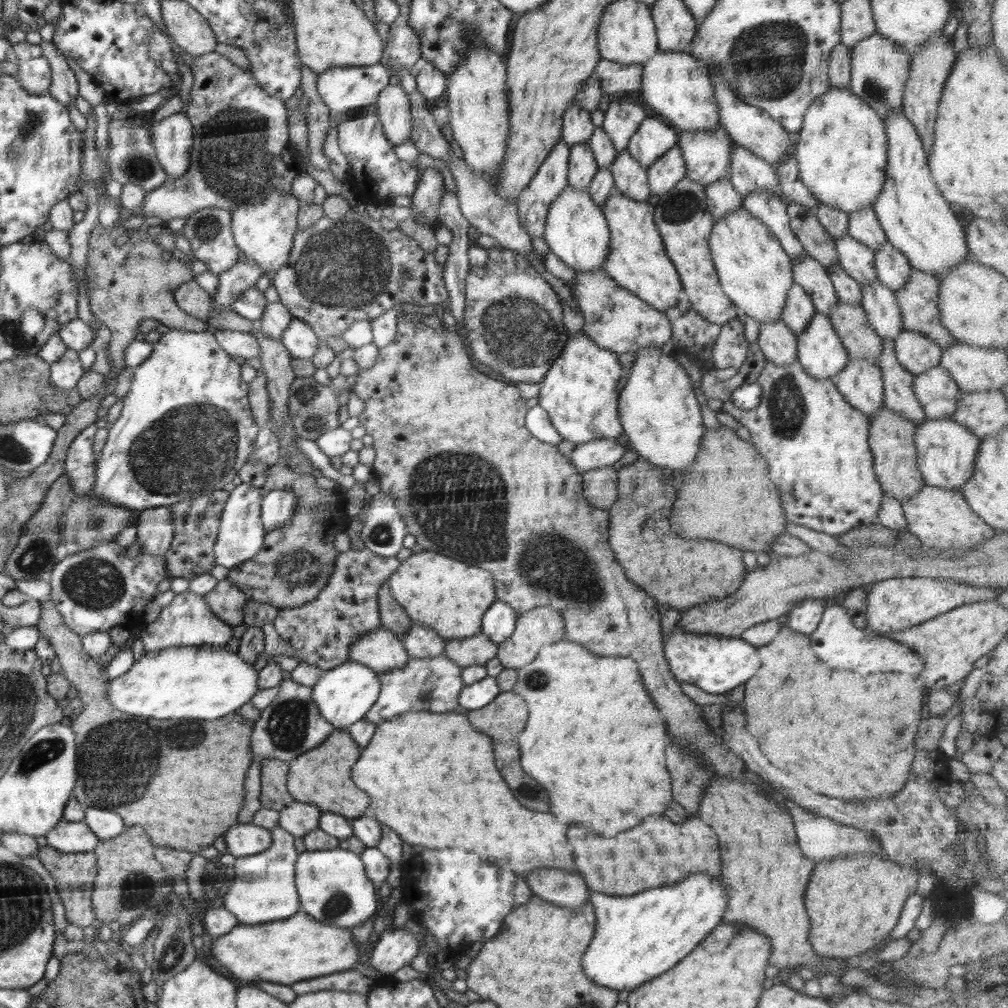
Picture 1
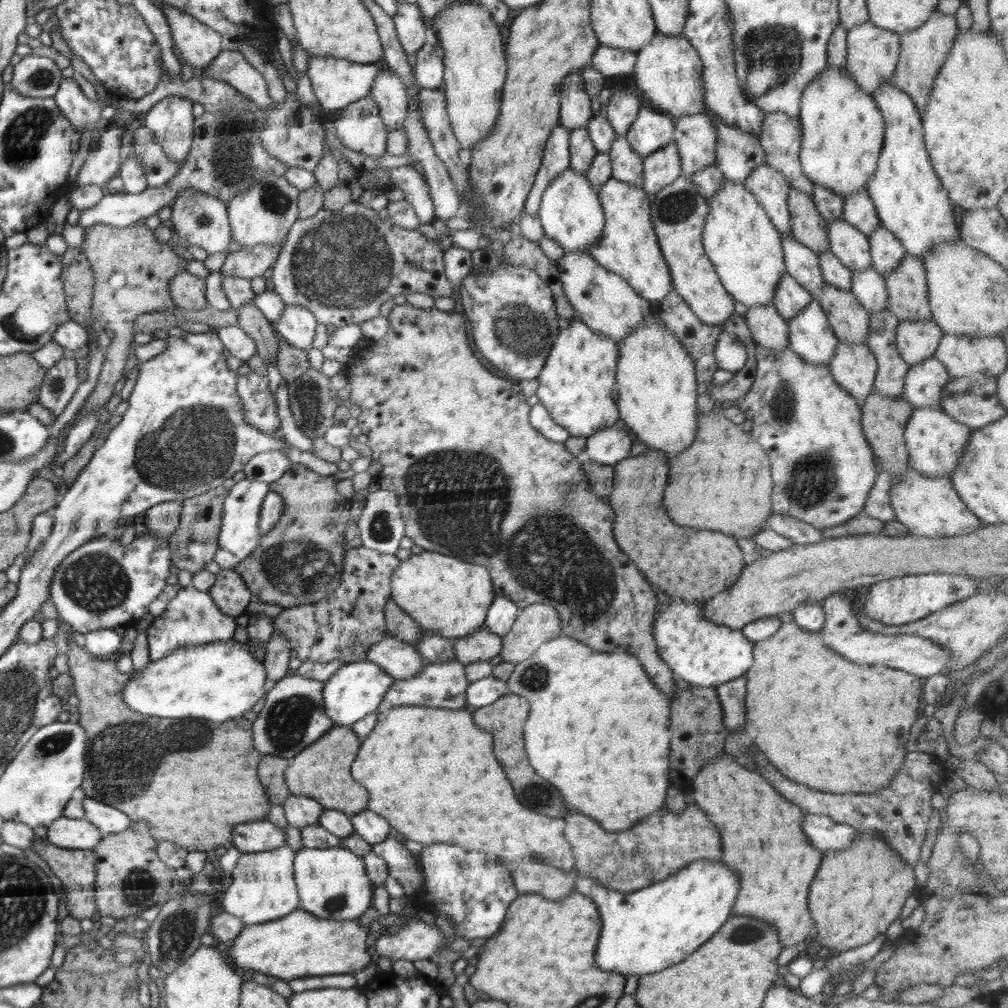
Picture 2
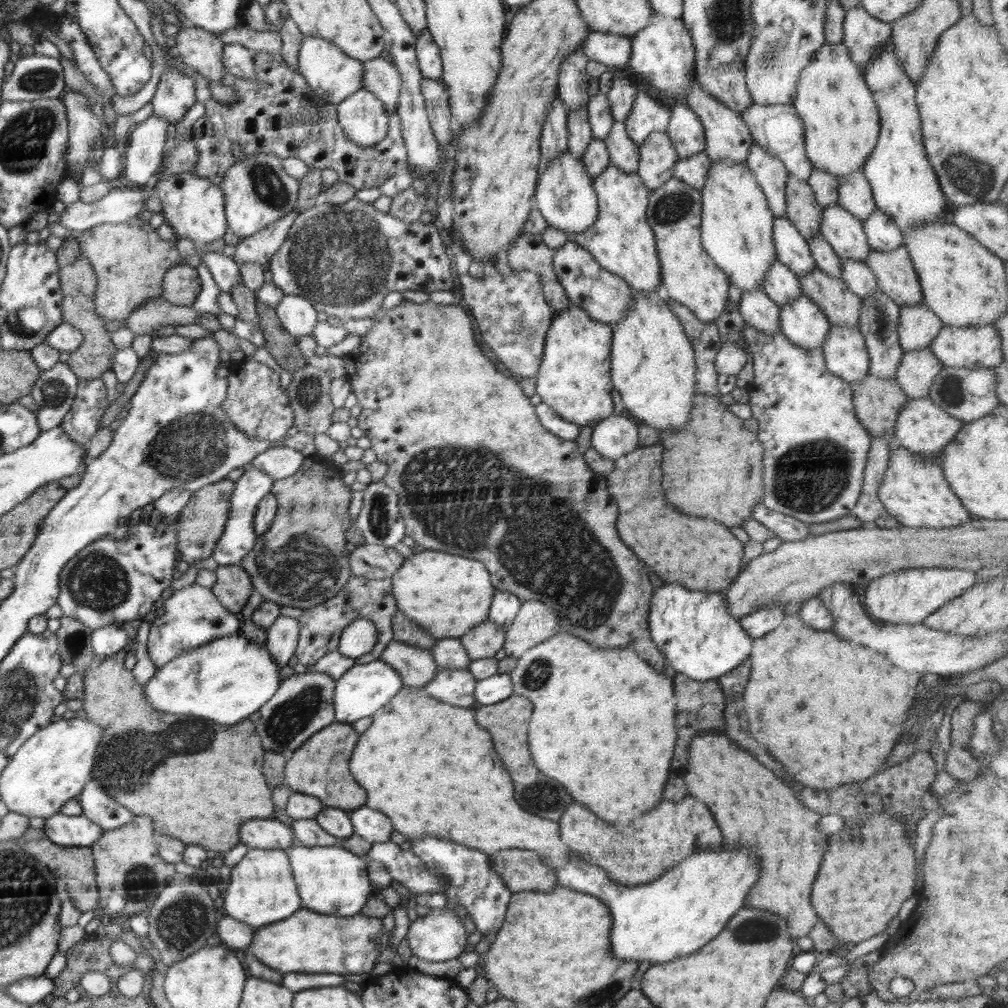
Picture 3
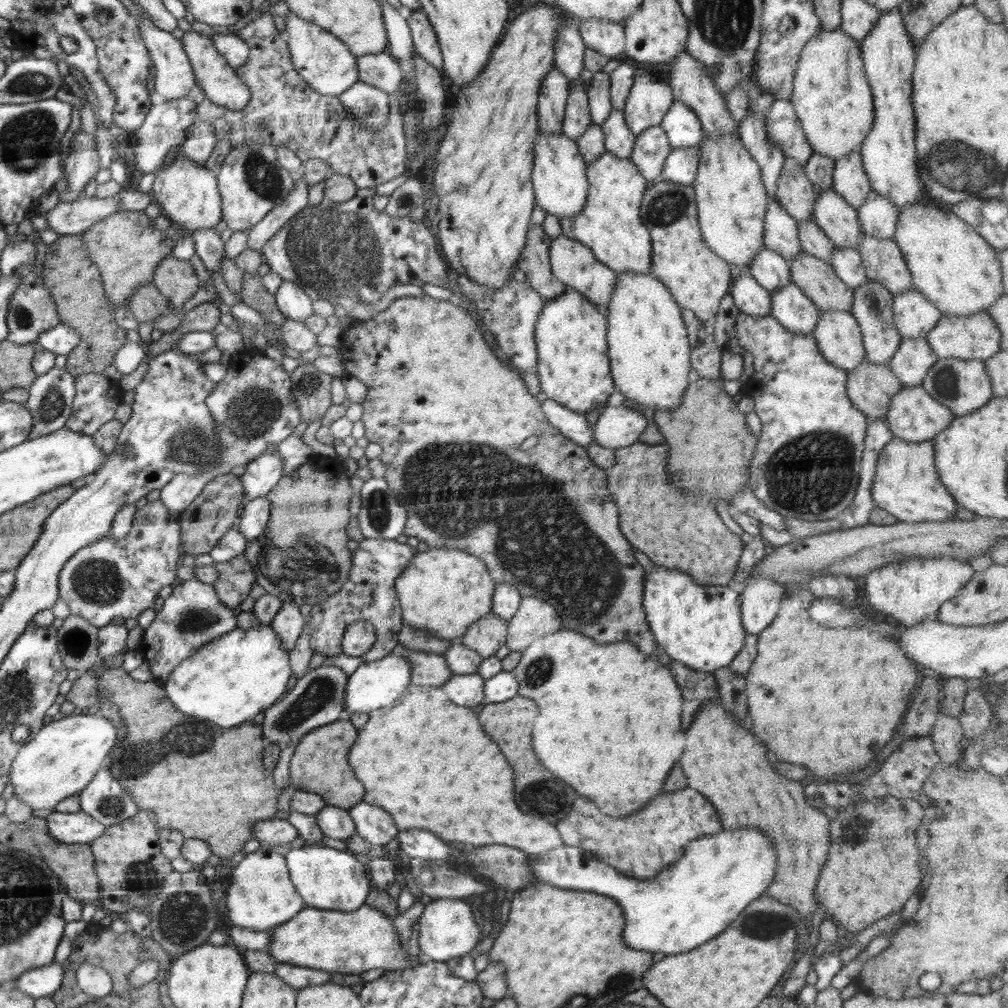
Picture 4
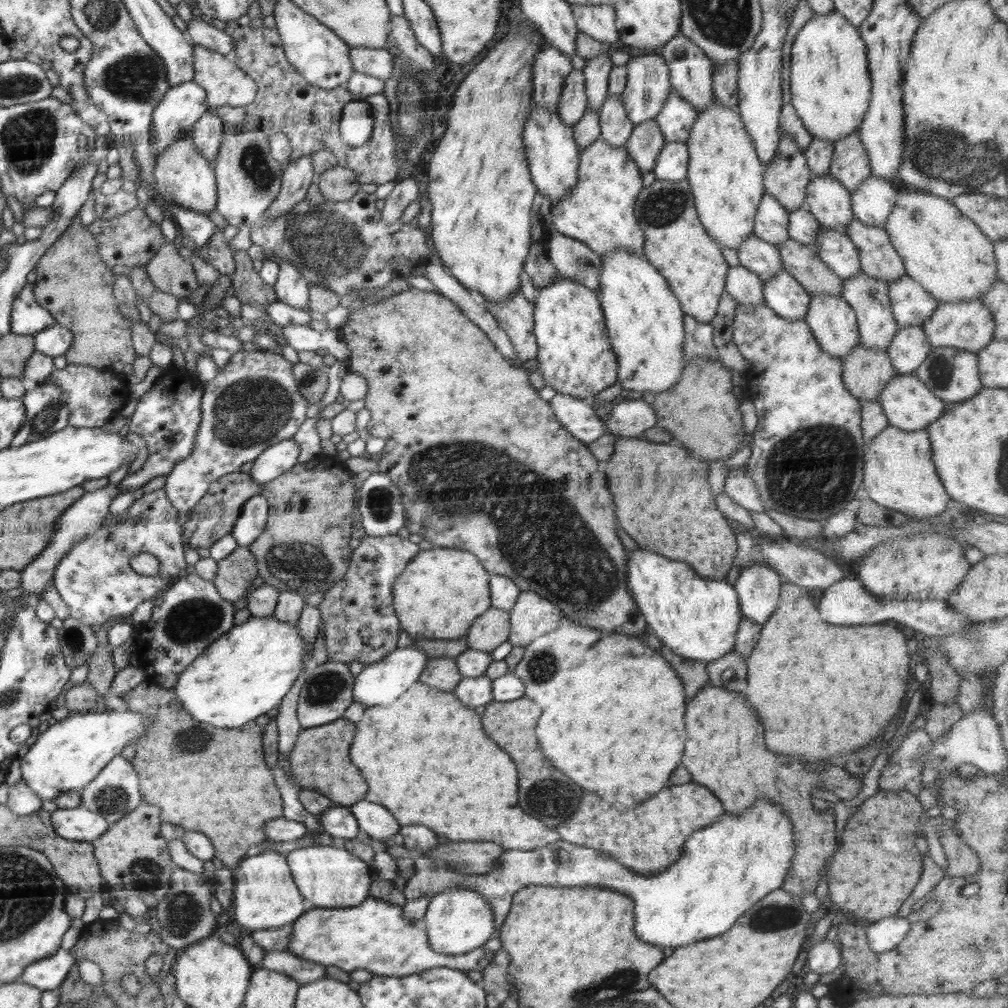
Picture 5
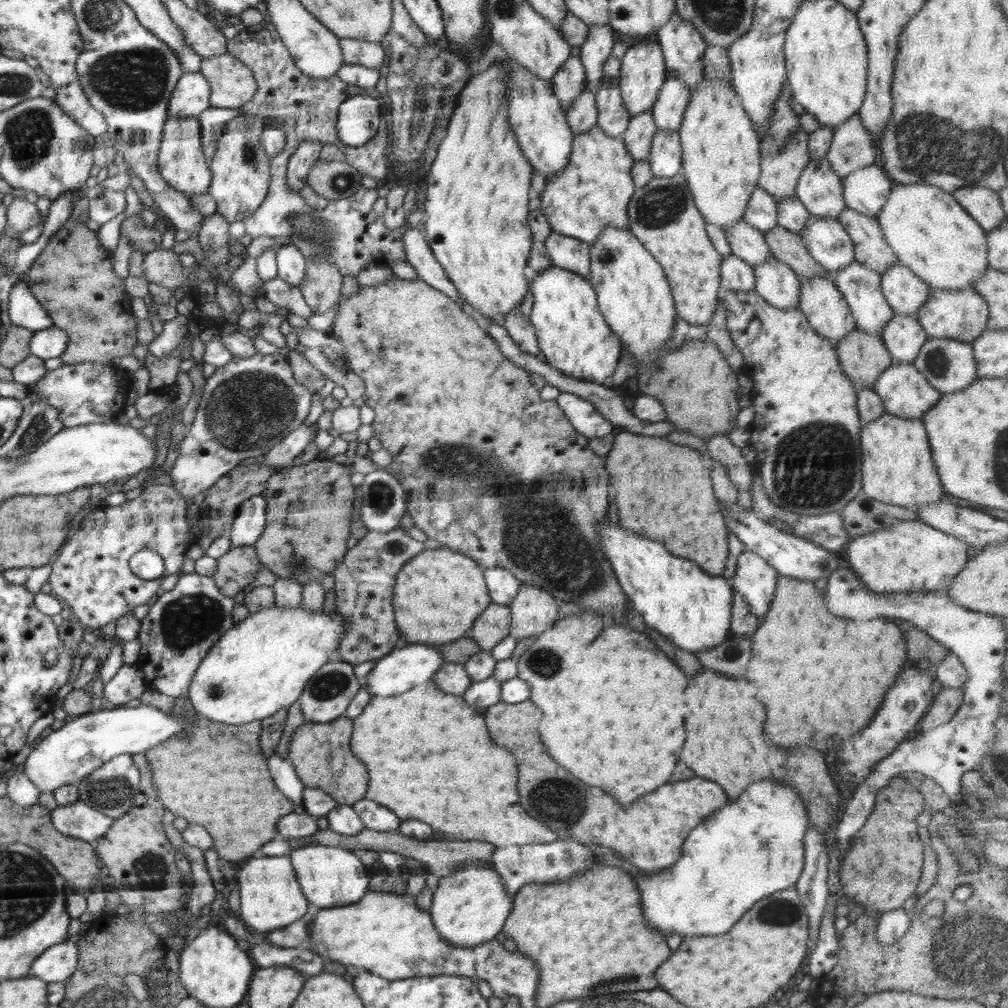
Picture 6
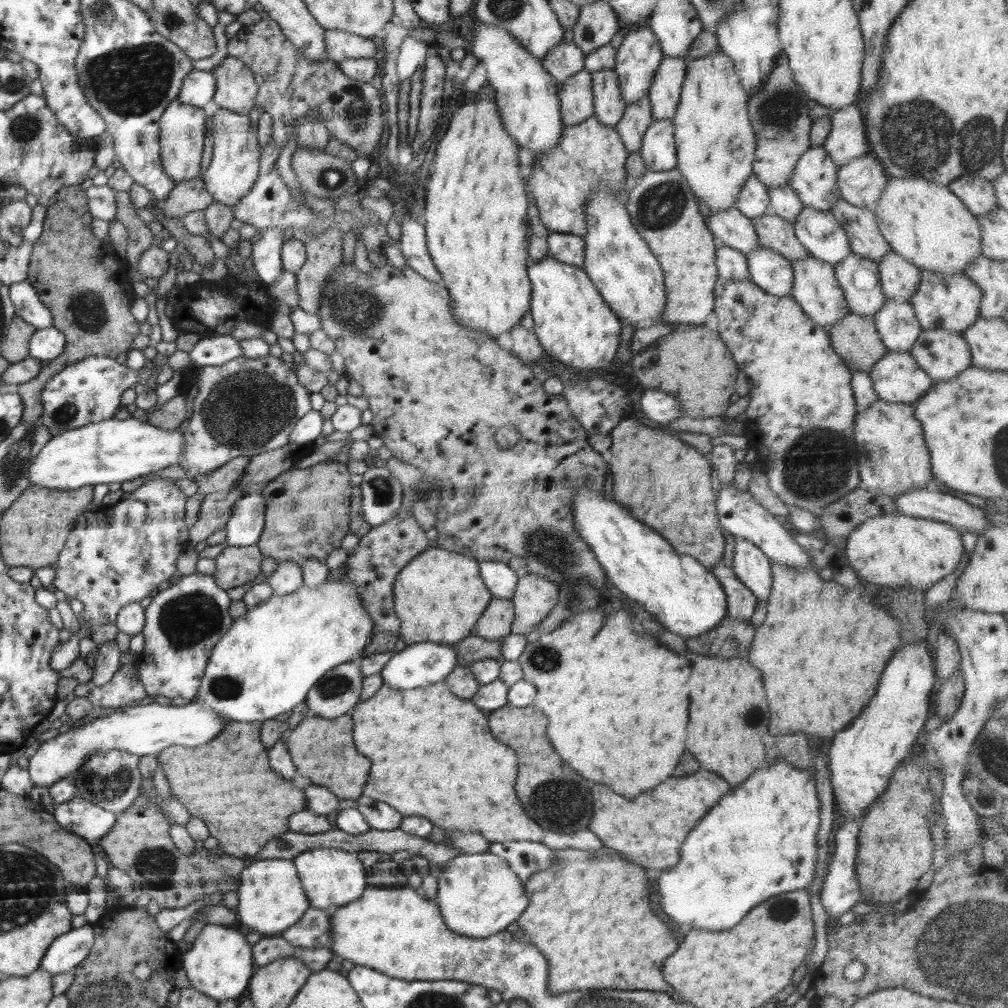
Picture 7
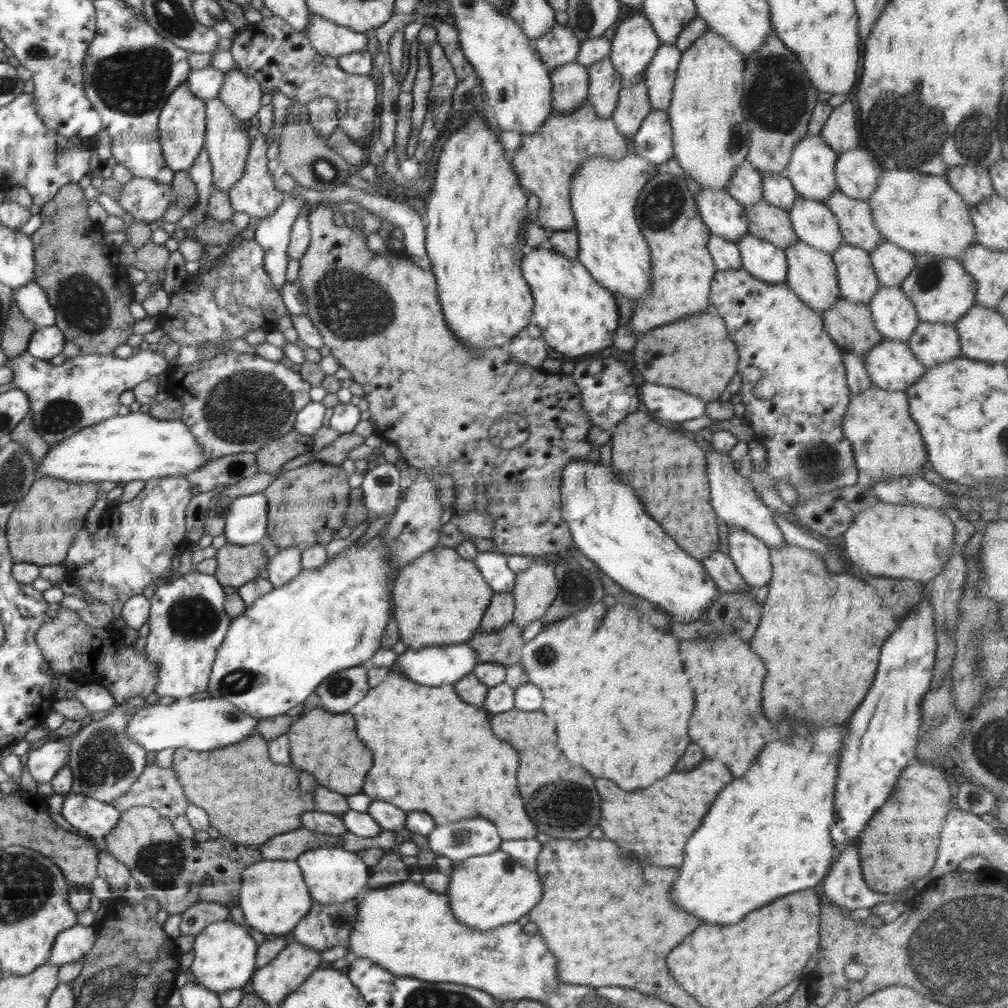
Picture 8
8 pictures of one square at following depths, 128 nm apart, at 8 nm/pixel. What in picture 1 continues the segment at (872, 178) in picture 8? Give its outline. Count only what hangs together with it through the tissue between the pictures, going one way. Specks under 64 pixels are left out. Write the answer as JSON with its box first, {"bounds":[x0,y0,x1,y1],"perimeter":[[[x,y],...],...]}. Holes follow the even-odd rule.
{"bounds":[875,240,912,293],"perimeter":[[[887,240],[875,251],[875,269],[877,280],[896,293],[908,282],[912,268],[900,250]]]}

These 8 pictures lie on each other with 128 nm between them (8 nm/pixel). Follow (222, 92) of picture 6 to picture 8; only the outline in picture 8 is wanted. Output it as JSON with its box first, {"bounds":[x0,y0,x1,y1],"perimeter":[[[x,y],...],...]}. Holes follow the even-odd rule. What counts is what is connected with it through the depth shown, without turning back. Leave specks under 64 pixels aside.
{"bounds":[217,69,266,134],"perimeter":[[[240,69],[225,73],[217,97],[242,122],[242,130],[246,134],[249,132],[252,116],[257,114],[266,100],[258,81]]]}

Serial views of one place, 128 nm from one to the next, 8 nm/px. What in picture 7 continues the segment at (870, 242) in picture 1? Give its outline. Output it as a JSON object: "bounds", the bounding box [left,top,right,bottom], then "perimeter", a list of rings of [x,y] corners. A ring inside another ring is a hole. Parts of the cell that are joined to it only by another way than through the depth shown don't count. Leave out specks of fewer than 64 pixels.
{"bounds":[823,104,871,167],"perimeter":[[[854,104],[837,110],[831,118],[831,131],[823,147],[837,167],[871,153],[867,143],[865,122]]]}

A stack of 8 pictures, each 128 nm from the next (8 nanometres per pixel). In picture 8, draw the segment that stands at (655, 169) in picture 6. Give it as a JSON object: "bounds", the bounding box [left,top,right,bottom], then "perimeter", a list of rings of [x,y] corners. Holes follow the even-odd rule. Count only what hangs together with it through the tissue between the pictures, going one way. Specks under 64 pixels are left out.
{"bounds":[633,110,673,169],"perimeter":[[[651,110],[633,138],[635,153],[662,169],[673,158],[673,132],[666,110]]]}

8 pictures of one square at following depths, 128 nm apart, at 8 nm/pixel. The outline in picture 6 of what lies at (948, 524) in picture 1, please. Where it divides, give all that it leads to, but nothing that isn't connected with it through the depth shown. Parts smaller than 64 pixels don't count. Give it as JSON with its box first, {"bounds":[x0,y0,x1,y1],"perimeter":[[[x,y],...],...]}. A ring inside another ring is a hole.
{"bounds":[861,412,946,510],"perimeter":[[[885,412],[874,422],[861,427],[861,475],[866,496],[886,504],[918,510],[919,506],[938,502],[946,494],[937,468],[932,462],[929,438],[918,418],[898,418]]]}

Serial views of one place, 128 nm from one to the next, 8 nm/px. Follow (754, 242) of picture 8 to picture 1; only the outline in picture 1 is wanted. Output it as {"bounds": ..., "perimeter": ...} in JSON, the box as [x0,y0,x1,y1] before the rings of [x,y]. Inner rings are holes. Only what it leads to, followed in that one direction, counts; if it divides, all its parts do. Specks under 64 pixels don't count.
{"bounds":[796,312,848,379],"perimeter":[[[816,312],[808,327],[796,337],[796,356],[802,368],[816,379],[834,379],[848,363],[833,324]]]}

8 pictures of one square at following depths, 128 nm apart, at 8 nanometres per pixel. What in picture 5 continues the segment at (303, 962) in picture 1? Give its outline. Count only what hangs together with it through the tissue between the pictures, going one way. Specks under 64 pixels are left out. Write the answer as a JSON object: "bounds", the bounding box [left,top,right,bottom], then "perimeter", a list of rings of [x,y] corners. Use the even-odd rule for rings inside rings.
{"bounds":[286,896,496,977],"perimeter":[[[369,896],[358,906],[313,908],[304,911],[292,924],[292,936],[286,950],[302,959],[318,962],[324,966],[338,966],[344,972],[356,969],[367,970],[374,975],[389,977],[405,977],[409,974],[419,973],[426,969],[446,967],[460,969],[462,972],[478,970],[481,973],[486,966],[490,966],[496,953],[490,953],[482,947],[468,951],[464,954],[442,954],[434,952],[429,945],[429,936],[422,922],[403,917],[402,906],[384,902]]]}

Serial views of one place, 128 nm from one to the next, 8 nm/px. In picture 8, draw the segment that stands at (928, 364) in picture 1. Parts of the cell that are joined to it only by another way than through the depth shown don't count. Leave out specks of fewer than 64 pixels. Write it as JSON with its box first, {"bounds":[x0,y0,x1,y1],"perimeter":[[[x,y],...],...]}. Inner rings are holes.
{"bounds":[870,238,916,287],"perimeter":[[[886,238],[870,254],[871,265],[881,286],[900,287],[916,266],[913,253]]]}

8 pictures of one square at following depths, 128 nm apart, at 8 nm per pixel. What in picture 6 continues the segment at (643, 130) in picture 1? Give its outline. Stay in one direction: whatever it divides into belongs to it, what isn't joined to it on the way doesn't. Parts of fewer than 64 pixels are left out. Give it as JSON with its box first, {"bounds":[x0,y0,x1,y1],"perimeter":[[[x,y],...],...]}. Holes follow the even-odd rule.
{"bounds":[616,38,667,118],"perimeter":[[[655,38],[646,39],[626,51],[621,60],[621,71],[616,84],[621,90],[621,98],[631,118],[643,114],[645,110],[651,110],[667,73],[662,49]]]}

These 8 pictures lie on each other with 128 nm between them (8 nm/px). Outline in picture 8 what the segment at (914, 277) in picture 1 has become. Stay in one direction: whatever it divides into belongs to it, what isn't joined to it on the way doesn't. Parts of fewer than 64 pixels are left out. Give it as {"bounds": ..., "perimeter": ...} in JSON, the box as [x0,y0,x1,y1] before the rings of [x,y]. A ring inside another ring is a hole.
{"bounds":[824,190,883,253],"perimeter":[[[837,190],[824,204],[837,218],[843,242],[870,253],[883,241],[880,231],[875,227],[874,217],[867,201],[850,198]]]}

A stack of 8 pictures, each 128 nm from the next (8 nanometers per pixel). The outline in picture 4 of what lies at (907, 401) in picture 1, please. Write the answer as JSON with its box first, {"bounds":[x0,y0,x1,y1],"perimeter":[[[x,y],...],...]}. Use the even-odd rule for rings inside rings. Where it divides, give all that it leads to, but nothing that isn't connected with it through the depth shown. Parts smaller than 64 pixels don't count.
{"bounds":[850,280,900,364],"perimeter":[[[869,280],[853,289],[854,298],[850,312],[856,318],[863,338],[865,360],[870,363],[888,364],[898,347],[900,334],[896,329],[893,315],[893,294],[879,282]]]}

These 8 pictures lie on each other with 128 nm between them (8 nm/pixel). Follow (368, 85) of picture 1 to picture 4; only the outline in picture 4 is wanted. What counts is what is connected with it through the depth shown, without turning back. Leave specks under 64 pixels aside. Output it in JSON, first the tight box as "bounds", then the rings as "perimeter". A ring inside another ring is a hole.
{"bounds":[284,10,359,96],"perimeter":[[[290,10],[284,18],[285,37],[292,66],[316,92],[338,96],[359,80],[357,57],[350,52],[344,42],[313,22],[306,22]]]}

